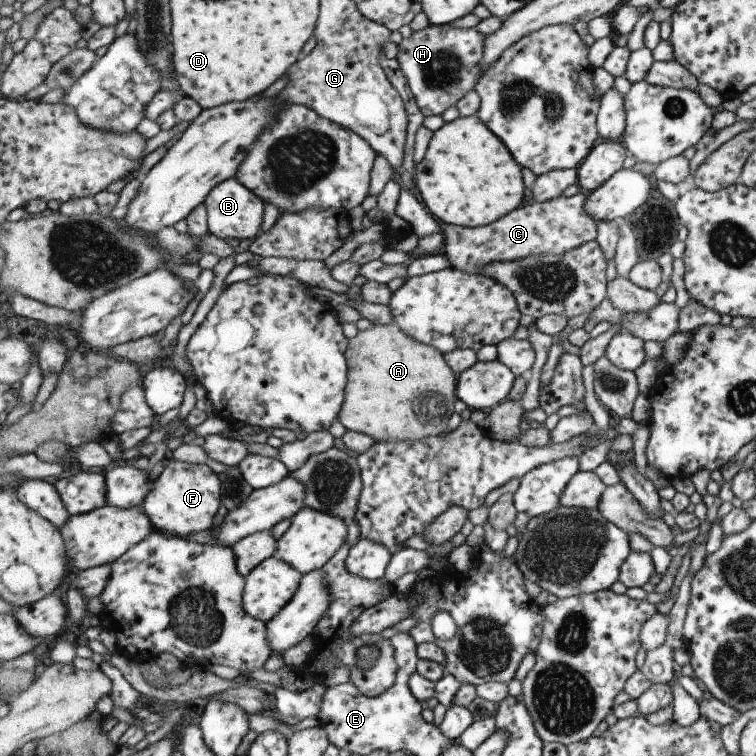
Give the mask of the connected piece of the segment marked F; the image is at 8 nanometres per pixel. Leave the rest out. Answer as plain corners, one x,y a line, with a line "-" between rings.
173,459
156,477
143,508
157,530
189,536
193,532
213,528
217,511
222,505
223,485
218,474
205,464
194,465

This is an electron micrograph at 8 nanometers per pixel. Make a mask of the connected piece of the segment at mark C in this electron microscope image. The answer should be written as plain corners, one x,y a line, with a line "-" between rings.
578,192
572,197
557,197
550,201
531,201
510,212
503,219
482,227
464,227
441,223
444,235
443,252
452,268
468,273
483,273
484,266
499,261
514,261
531,255
562,255
585,244
597,241
598,224
584,209
587,196

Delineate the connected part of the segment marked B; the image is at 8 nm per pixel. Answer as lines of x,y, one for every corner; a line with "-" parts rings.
231,177
215,187
204,202
208,210
210,233
233,244
240,240
253,242
264,228
266,203
237,177

